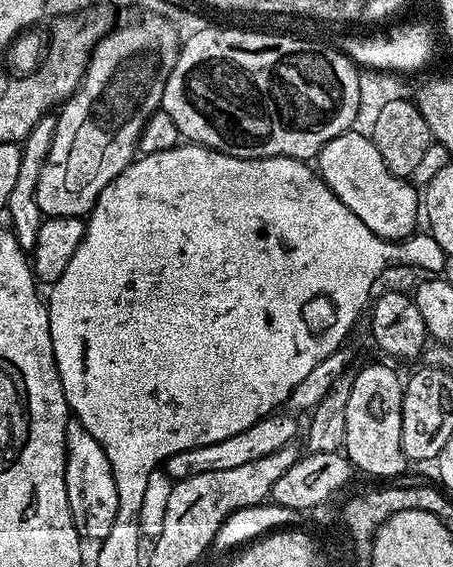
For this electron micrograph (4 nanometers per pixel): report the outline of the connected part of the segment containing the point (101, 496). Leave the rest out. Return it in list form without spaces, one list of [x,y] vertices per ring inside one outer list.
[[[71,419],[66,428],[66,486],[68,487],[68,507],[72,507],[72,515],[76,523],[76,531],[87,542],[100,543],[112,531],[112,523],[116,523],[118,510],[118,492],[116,479],[112,475],[112,467],[108,467],[108,455],[104,455],[104,447],[88,435],[88,431],[76,419]]]

